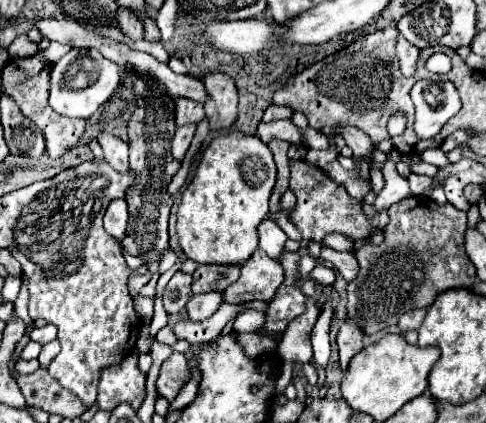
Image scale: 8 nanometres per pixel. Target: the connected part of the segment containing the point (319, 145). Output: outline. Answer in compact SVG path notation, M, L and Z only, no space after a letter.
M306 128L306 130L302 130L302 136L304 136L304 146L308 150L324 150L324 148L328 148L328 138L322 132Z

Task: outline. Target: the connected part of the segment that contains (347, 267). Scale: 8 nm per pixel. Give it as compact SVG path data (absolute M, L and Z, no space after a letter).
M322 246L320 258L330 262L330 266L334 266L344 276L346 282L350 282L358 274L358 262L356 262L352 252L336 252L336 250L328 248L328 246Z

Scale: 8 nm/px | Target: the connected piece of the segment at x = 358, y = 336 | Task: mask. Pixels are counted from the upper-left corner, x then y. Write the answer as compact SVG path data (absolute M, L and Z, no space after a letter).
M344 322L336 334L336 342L338 342L338 352L340 352L340 366L342 370L346 370L350 358L364 348L362 330L358 326L352 326L352 322Z

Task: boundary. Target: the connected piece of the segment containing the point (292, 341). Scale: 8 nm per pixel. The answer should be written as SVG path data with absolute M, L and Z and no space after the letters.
M308 298L308 310L304 316L296 318L296 322L290 322L282 340L278 342L278 356L282 360L294 360L294 362L310 362L312 360L312 344L310 344L310 332L320 316L320 308L316 306L314 298Z

